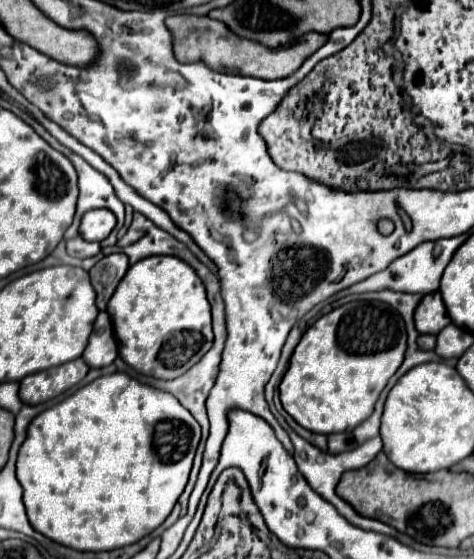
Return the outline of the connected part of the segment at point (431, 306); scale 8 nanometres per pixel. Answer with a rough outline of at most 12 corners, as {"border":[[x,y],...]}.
{"border":[[440,292],[416,306],[420,334],[438,334],[450,324]]}

